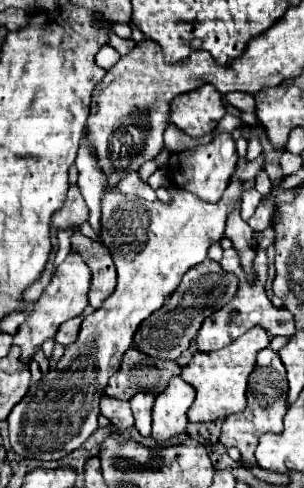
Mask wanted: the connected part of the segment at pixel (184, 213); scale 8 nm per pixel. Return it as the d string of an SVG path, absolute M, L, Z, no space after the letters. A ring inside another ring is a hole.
M260 155L260 157L256 157L256 159L254 159L254 161L248 161L248 159L246 159L246 157L240 157L240 159L238 159L238 165L236 165L236 171L234 171L234 175L232 175L232 177L230 177L230 183L228 183L228 187L226 187L226 191L224 191L224 195L222 195L222 197L220 197L220 201L218 201L218 203L206 203L206 201L202 201L202 199L198 199L198 197L196 197L196 195L192 195L192 193L190 193L190 191L186 191L186 189L182 189L182 187L174 187L174 185L170 185L170 187L168 187L168 191L170 191L170 195L172 195L172 201L170 201L170 203L162 203L162 201L160 201L160 199L156 199L156 201L154 201L154 203L148 203L148 201L144 201L144 199L138 199L138 197L130 197L130 195L122 195L122 193L120 193L120 191L116 191L116 189L114 189L114 193L108 193L108 197L106 197L106 195L104 195L104 203L102 203L102 241L104 241L104 247L106 247L106 249L108 249L108 251L110 251L110 255L112 255L112 259L114 259L114 265L116 265L116 271L118 271L118 285L116 285L116 291L114 291L114 293L112 293L112 295L110 295L110 297L108 297L108 299L106 299L106 301L104 301L104 303L102 303L102 307L100 307L100 309L96 309L96 311L94 311L94 313L90 313L90 315L86 315L86 317L84 317L84 321L82 321L82 327L80 327L80 333L78 333L78 339L76 339L76 343L72 343L72 345L68 345L68 347L66 347L66 351L68 351L68 355L62 355L62 359L60 359L60 361L58 361L58 363L56 363L56 367L68 367L68 369L64 369L64 371L66 371L66 373L76 373L76 371L80 371L80 373L82 373L82 371L86 371L86 367L90 367L90 369L100 369L100 371L112 371L112 367L102 367L102 361L104 361L104 357L110 357L110 359L108 359L108 361L110 361L110 363L112 363L112 365L114 365L114 367L116 367L116 369L118 369L118 367L120 367L120 359L122 359L122 355L124 355L124 351L126 351L126 349L128 349L128 347L130 347L130 345L132 345L132 335L134 335L134 331L136 331L136 327L138 327L138 325L140 325L140 323L142 323L142 321L144 321L144 319L146 319L146 317L148 317L148 315L152 315L152 313L154 313L154 311L156 311L156 309L160 309L160 307L162 307L162 303L164 303L164 297L166 297L166 295L170 295L170 293L174 293L174 291L176 291L176 287L178 287L178 285L180 285L180 279L182 279L182 275L184 275L184 273L186 273L186 271L188 271L188 269L190 269L190 267L194 267L194 265L198 265L198 263L202 263L202 261L204 261L204 259L206 259L206 253L208 253L208 247L210 247L210 245L214 245L214 243L218 243L218 241L220 241L220 239L222 239L222 235L224 235L224 227L226 227L226 219L228 219L228 215L230 215L230 213L232 213L232 211L234 211L234 209L236 209L236 207L238 207L238 205L240 205L240 201L242 201L242 195L244 195L244 193L246 193L246 191L250 191L250 189L254 189L254 179L256 179L256 175L258 175L258 171L262 171L262 169L264 169L264 155ZM80 355L92 355L92 363L96 363L96 365L86 365L86 367L84 367L84 369L82 369L82 367L76 367L76 365L72 365L72 359L80 359Z

